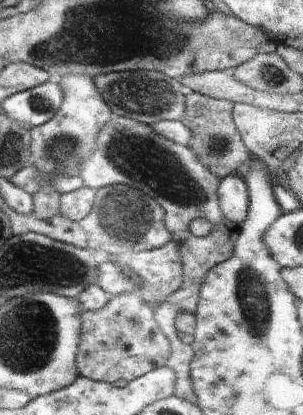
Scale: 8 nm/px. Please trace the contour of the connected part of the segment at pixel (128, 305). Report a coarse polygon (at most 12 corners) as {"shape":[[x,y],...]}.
{"shape":[[140,291],[82,310],[78,373],[132,381],[170,357]]}

